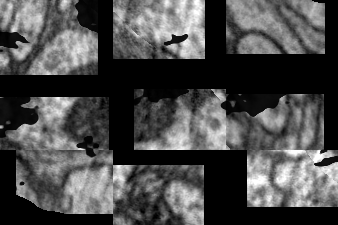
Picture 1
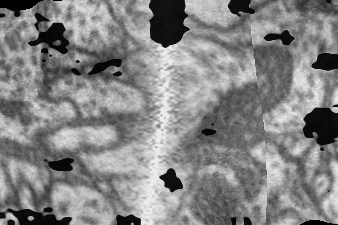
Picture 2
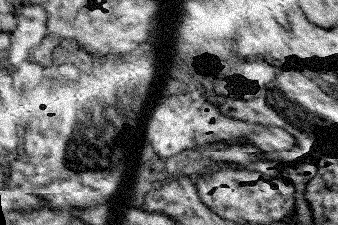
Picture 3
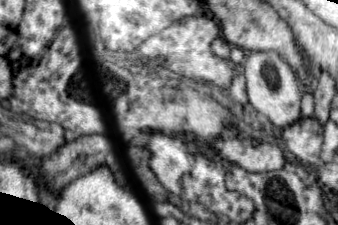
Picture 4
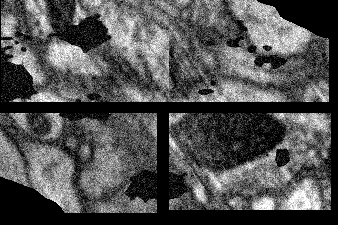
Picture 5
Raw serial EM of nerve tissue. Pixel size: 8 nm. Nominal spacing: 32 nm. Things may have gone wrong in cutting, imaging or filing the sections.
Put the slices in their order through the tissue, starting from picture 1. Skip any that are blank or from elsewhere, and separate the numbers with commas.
1, 2, 4, 5, 3

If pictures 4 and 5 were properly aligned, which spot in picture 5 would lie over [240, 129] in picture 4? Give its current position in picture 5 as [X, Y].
[92, 85]

